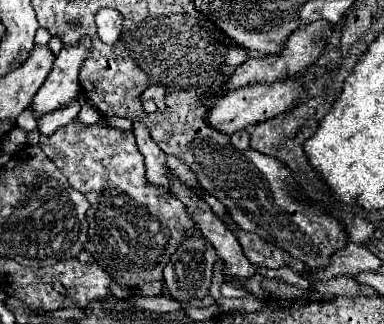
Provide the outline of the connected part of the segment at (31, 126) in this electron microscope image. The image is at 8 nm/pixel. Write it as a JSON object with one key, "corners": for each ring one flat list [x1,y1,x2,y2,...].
{"corners":[[26,108,26,110,18,116,16,126,18,126,20,130,24,130,24,132,32,132,32,130,36,130,36,116,34,116,32,108]]}

